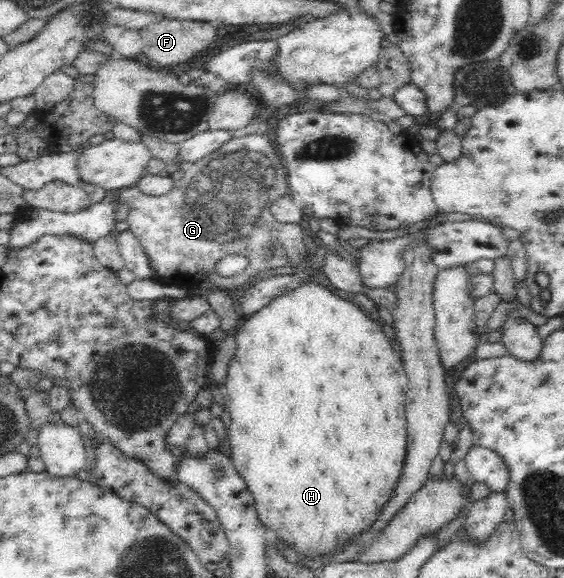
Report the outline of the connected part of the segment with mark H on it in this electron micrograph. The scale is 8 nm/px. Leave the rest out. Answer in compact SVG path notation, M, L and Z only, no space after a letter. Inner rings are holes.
M315 279L303 281L299 286L271 300L269 304L263 305L251 314L248 320L240 323L240 329L234 334L234 338L235 356L229 362L227 382L223 389L225 409L232 419L227 430L231 442L231 460L255 500L259 521L265 528L294 548L301 557L330 559L337 551L344 549L345 544L351 539L358 537L361 531L368 529L382 507L395 494L395 485L405 460L408 436L405 414L408 377L400 358L401 354L393 340L381 331L375 316L334 294L328 284L323 286Z

